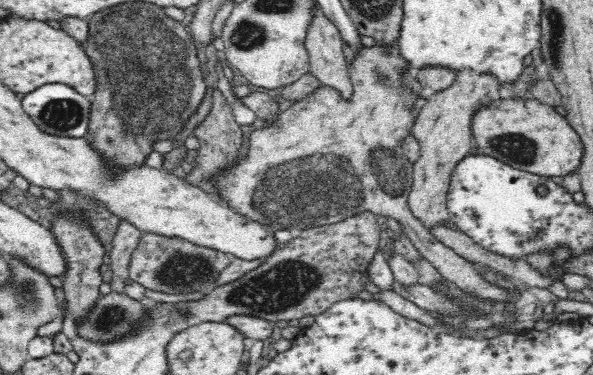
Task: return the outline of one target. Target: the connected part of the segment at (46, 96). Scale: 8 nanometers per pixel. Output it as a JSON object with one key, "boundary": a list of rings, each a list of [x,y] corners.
{"boundary":[[[46,84],[21,99],[23,110],[37,122],[44,132],[59,137],[82,137],[88,133],[91,118],[91,97],[78,93],[64,84]]]}

